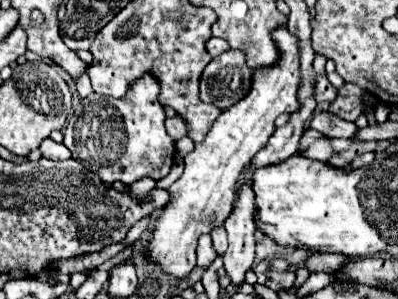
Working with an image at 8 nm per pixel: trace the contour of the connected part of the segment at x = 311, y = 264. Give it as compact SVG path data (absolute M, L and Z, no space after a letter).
M315 254L315 256L311 256L311 258L307 260L307 270L309 270L309 272L319 272L319 270L323 270L323 272L333 274L333 272L341 270L341 266L343 266L345 262L351 262L351 260L345 258L343 254Z

